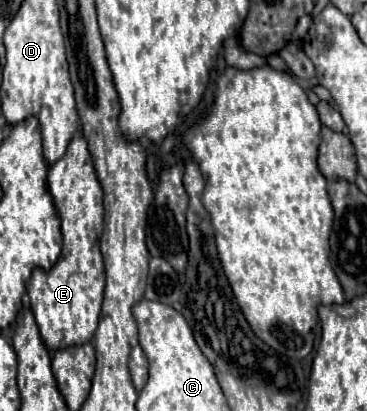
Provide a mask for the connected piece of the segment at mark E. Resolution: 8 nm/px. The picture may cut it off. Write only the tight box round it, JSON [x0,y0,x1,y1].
[27,135,105,351]

